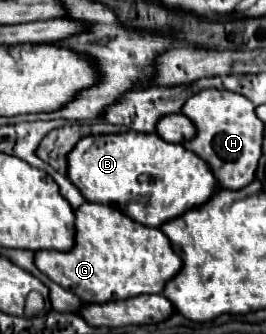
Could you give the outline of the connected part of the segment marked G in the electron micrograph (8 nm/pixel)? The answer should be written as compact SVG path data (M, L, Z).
M83 203L75 211L75 245L67 253L35 253L37 269L85 303L107 303L137 297L141 293L161 293L165 279L181 269L181 259L173 253L169 239L155 227L145 227L125 213Z

